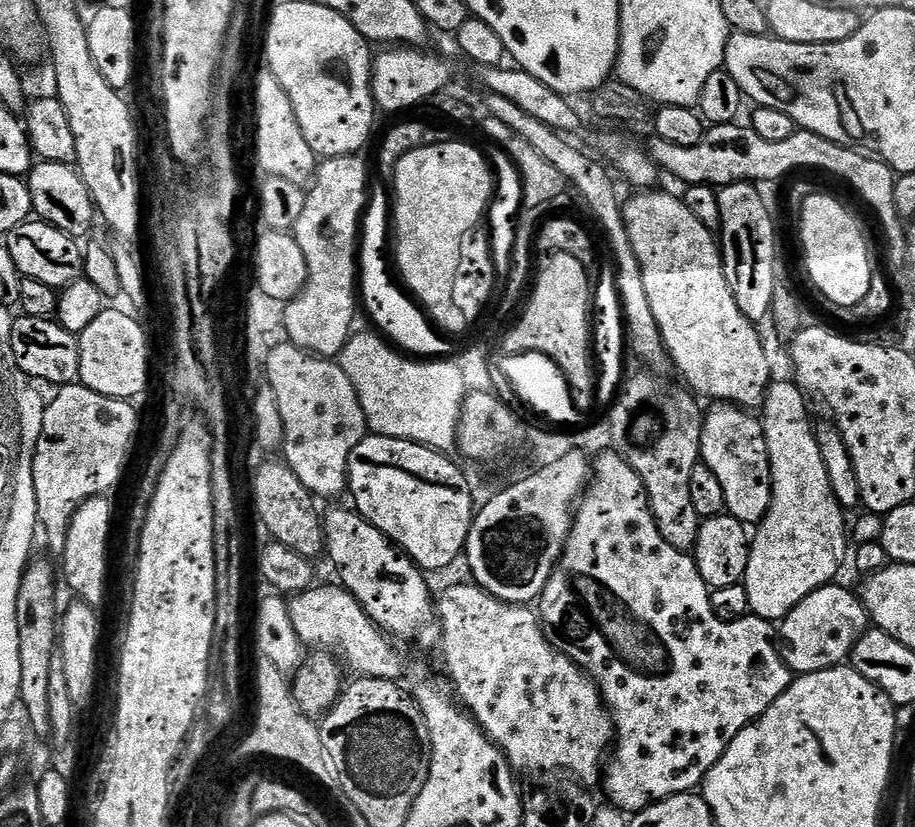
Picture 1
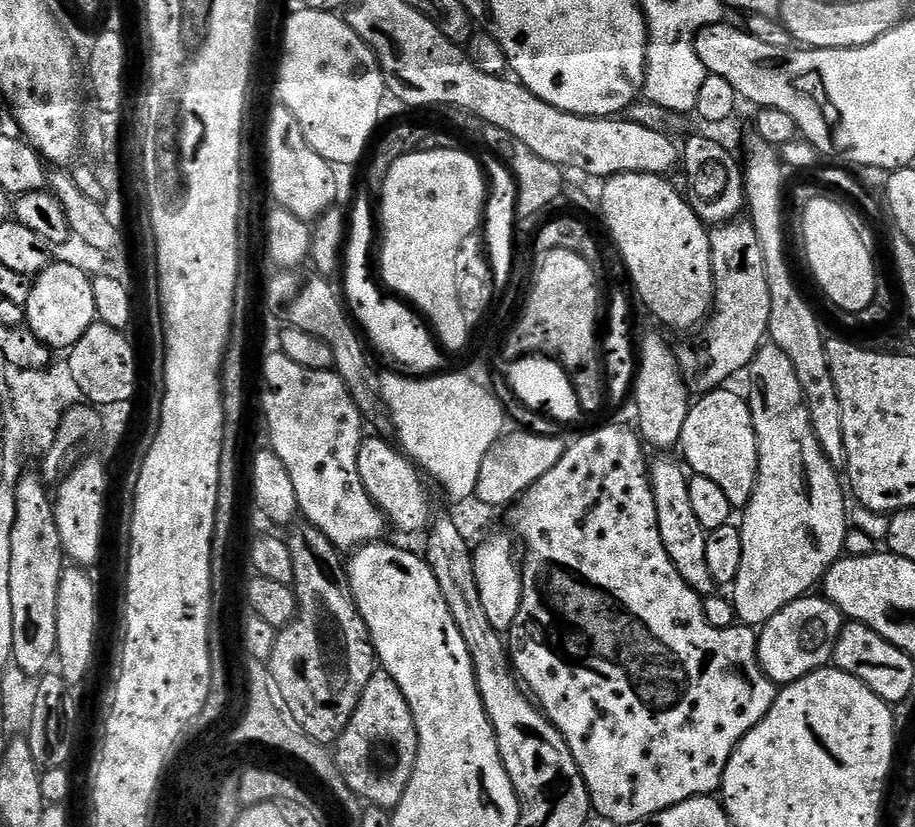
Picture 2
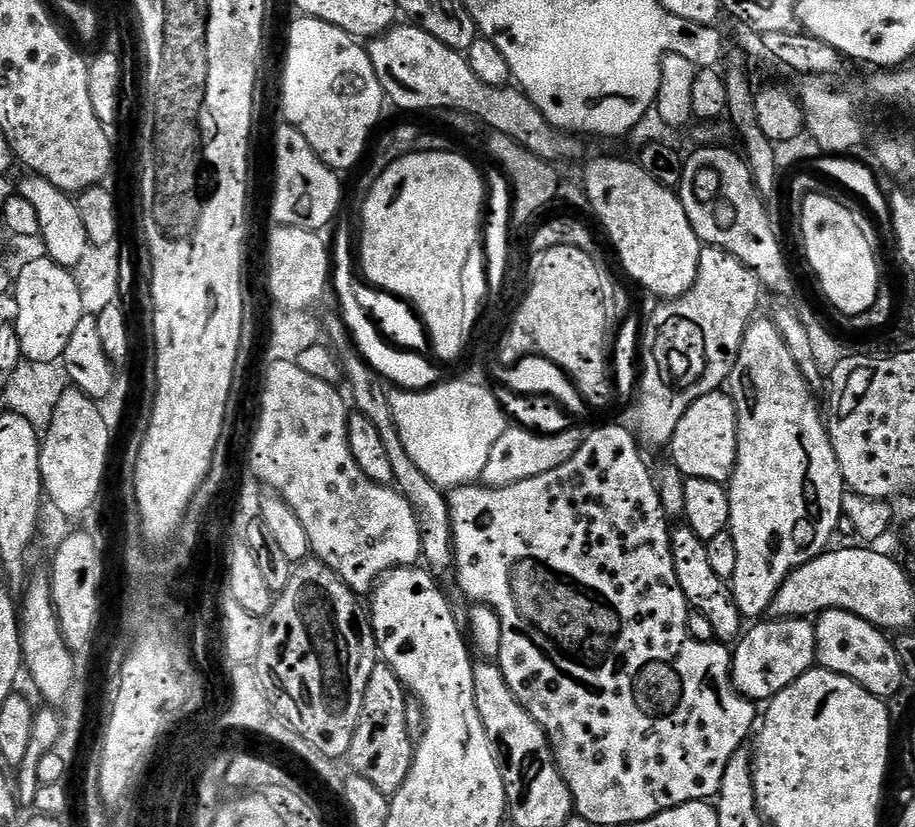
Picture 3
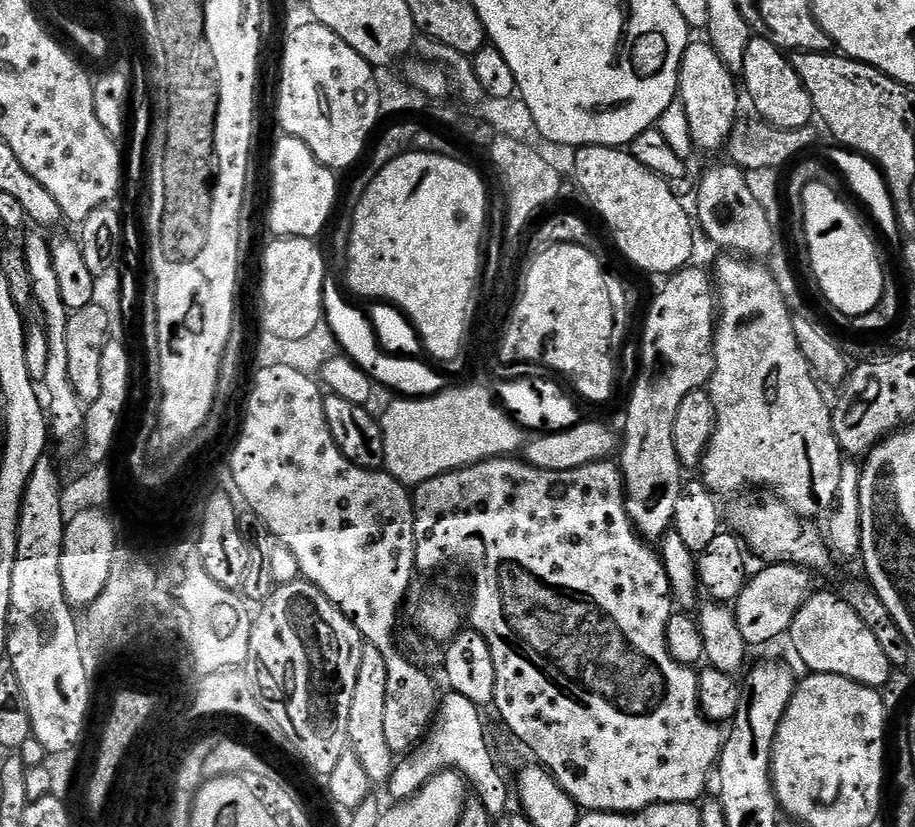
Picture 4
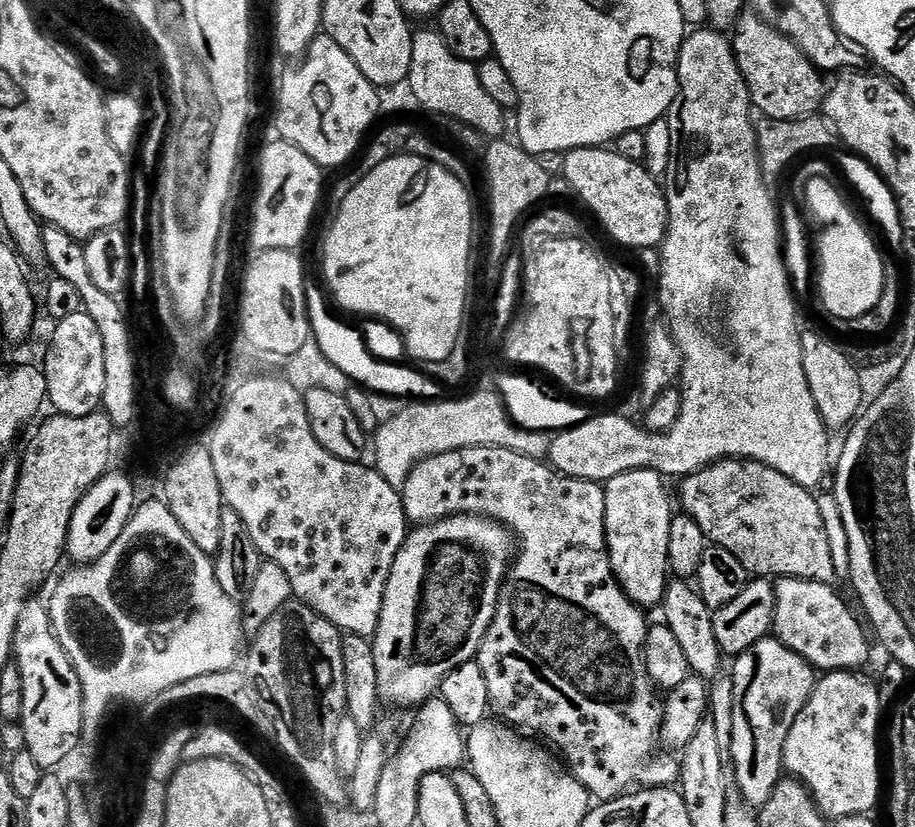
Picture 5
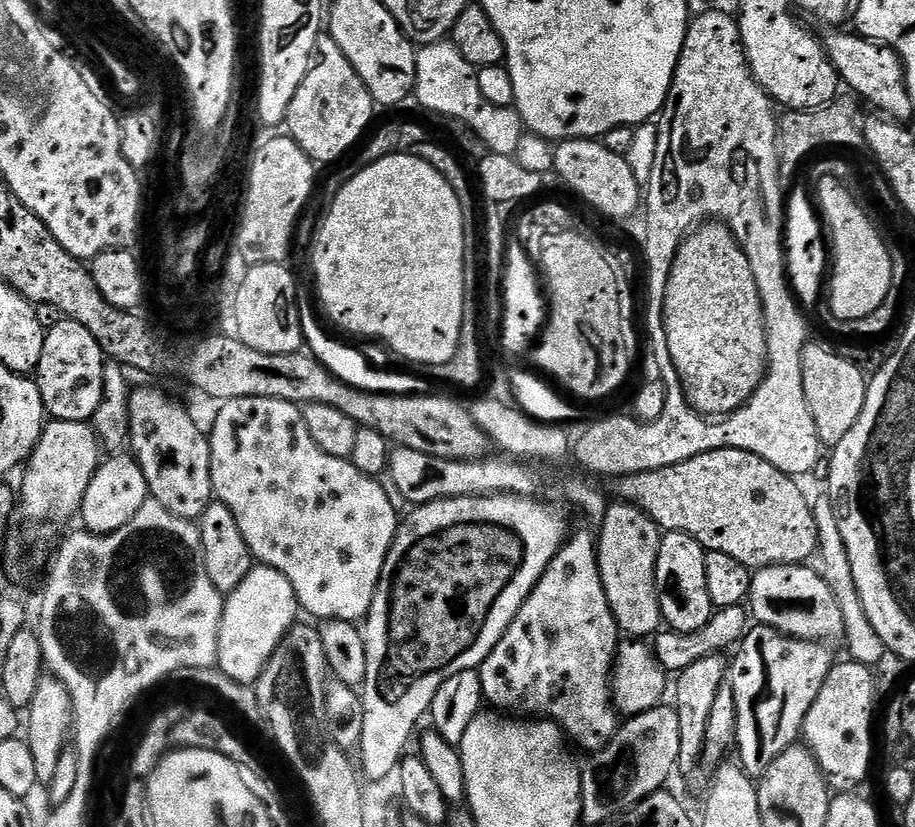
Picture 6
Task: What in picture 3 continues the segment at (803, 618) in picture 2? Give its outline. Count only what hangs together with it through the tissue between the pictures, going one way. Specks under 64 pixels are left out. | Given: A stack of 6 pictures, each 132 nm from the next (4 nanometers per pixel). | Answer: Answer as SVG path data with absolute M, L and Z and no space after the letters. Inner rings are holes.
M768 618L747 629L735 641L732 654L732 681L747 700L767 702L817 663L816 625L811 619Z

